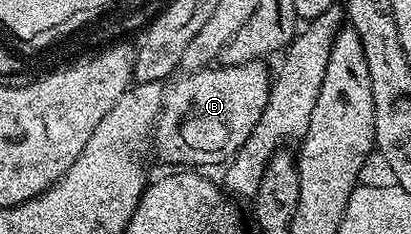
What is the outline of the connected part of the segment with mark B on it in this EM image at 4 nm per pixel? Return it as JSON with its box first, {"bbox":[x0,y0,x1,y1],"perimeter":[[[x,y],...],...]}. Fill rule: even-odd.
{"bbox":[151,60,271,168],"perimeter":[[[254,60],[248,62],[246,66],[217,64],[212,68],[182,73],[180,75],[182,78],[174,77],[165,86],[163,104],[151,139],[155,154],[158,154],[169,168],[205,168],[201,166],[217,165],[220,167],[228,163],[247,140],[247,136],[251,136],[255,124],[259,124],[263,108],[267,108],[271,70],[269,74],[268,68],[263,63],[264,61]]]}

